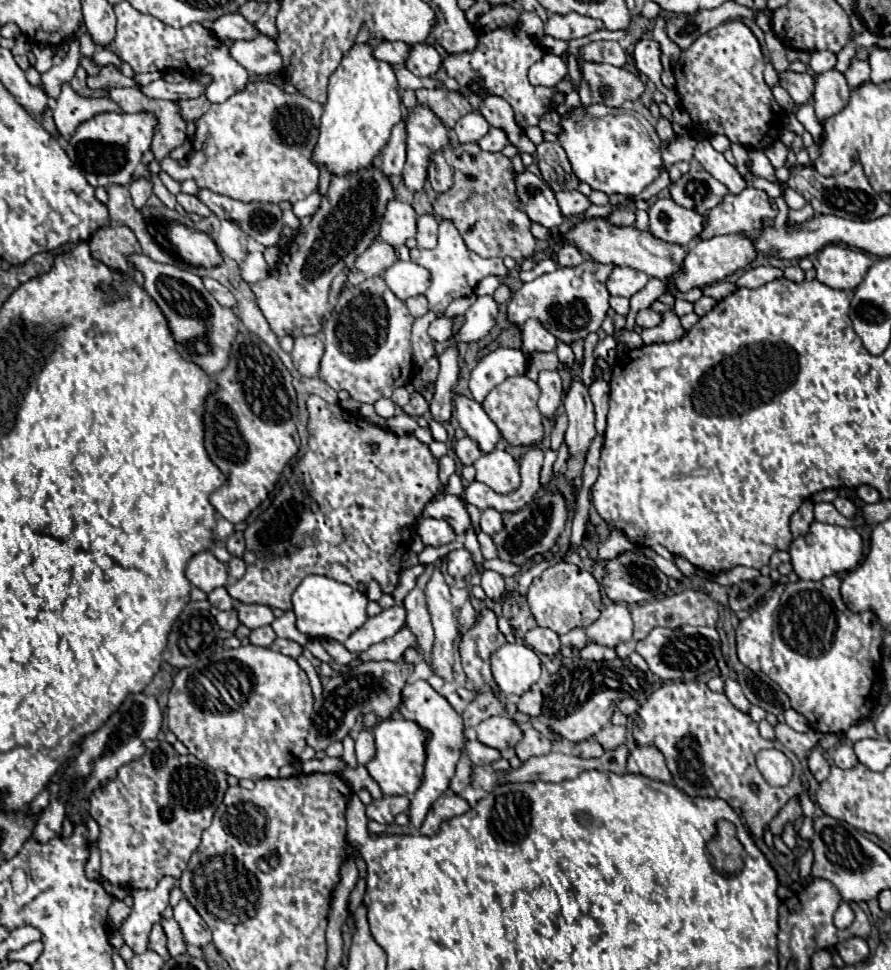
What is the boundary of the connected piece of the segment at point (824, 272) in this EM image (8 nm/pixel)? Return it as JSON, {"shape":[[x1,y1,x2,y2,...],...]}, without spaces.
{"shape":[[828,244,818,252,818,280,828,288,836,290,854,290,868,268,874,264,874,258,862,250,848,246]]}

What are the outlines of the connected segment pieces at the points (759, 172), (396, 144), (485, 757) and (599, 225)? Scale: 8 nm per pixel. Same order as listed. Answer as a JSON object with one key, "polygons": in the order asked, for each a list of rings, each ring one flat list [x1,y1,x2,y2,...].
{"polygons":[[[748,150,748,160,750,160,750,172,754,176,766,178,780,186,780,182,776,180,776,174,774,174,774,166,770,164,770,160,766,158,766,154,762,150]],[[406,122,392,128,392,136,382,150,382,170,386,176,400,176,406,162]],[[476,738,468,740,464,750,466,750,466,754,470,756,470,760,472,760,474,764,480,764,480,766,492,764,492,762,496,762,496,760,500,760,500,758,502,758,498,750,490,748,490,746,484,746,484,744,482,744,482,742,478,742]],[[604,218,586,220,586,222,578,224,576,228,568,230,566,234,552,236,552,240,556,240,556,238,566,238,568,242,574,242,582,252,590,254,590,258,596,260,596,262,616,264,616,266,630,266,634,270,646,272,648,276,660,278,660,280,668,280,676,272,680,272,680,264,684,262,684,256,688,254,688,250,680,244,668,244,664,240,656,240,650,232,642,232,638,228,612,226]]]}

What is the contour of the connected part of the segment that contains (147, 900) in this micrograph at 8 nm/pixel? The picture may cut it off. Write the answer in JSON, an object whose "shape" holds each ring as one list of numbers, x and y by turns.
{"shape":[[164,876,154,890,132,890,132,914,122,924,120,934,124,936,126,944,134,950,134,954,144,954,148,950,148,936,152,924,162,920,162,912,168,906,170,890,176,886,176,878]]}

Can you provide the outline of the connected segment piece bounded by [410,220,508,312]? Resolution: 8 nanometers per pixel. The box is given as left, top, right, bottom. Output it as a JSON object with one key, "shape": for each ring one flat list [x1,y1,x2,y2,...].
{"shape":[[442,220,438,224,438,246,434,250,410,250,412,262,414,264,422,264,430,276,432,276,432,284,426,290,426,300,430,302,430,310,432,312,444,312,444,308,462,296,470,296,476,288,476,284,486,278,486,276,506,276,508,268,504,266,502,258,480,258,476,252,468,250,464,240,460,238,458,230,454,228,452,222]]}

